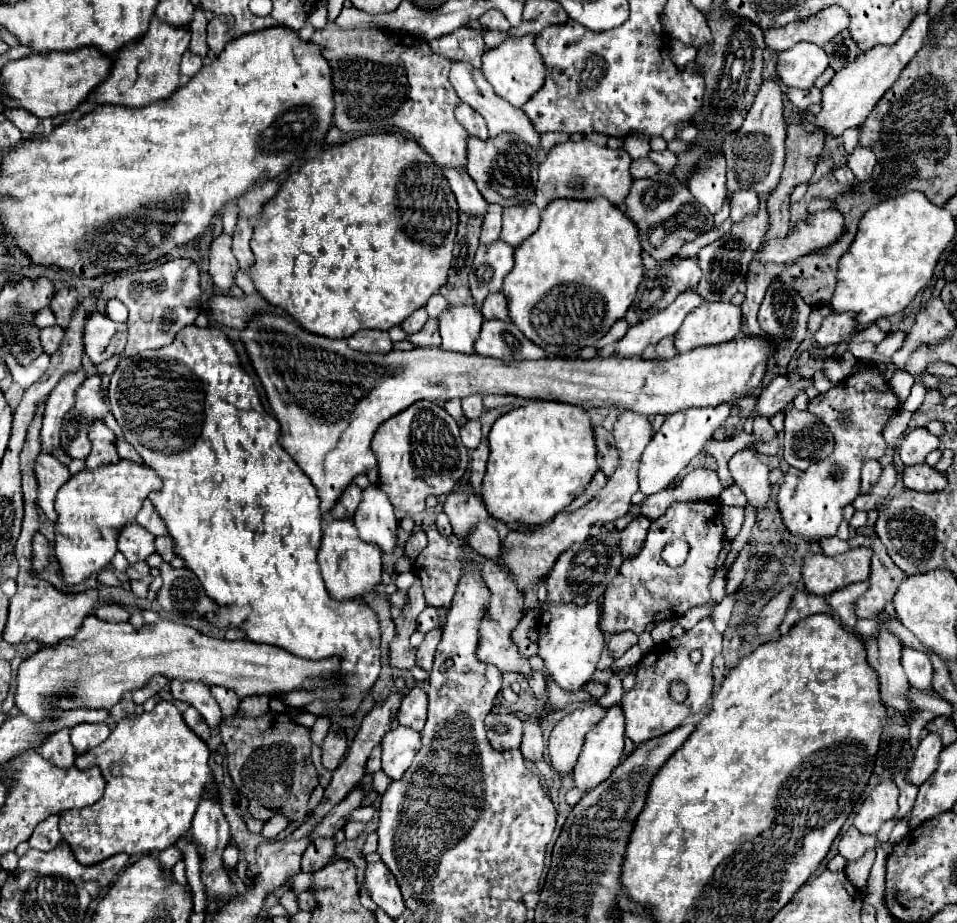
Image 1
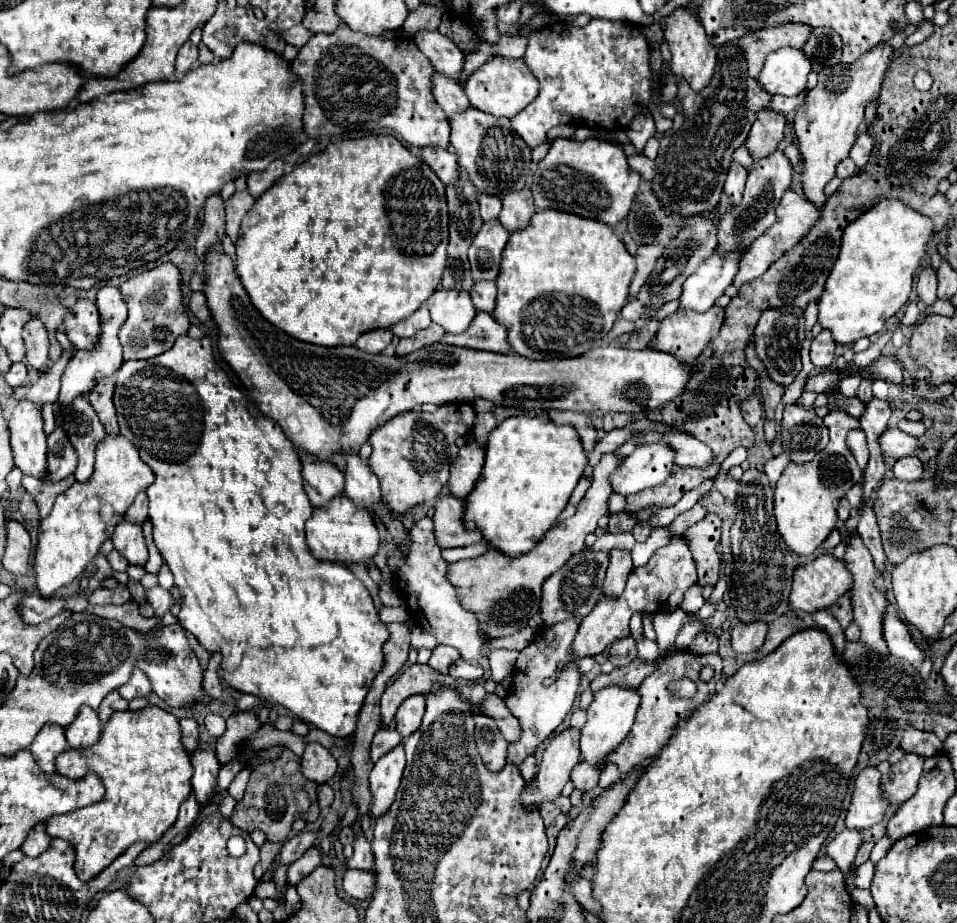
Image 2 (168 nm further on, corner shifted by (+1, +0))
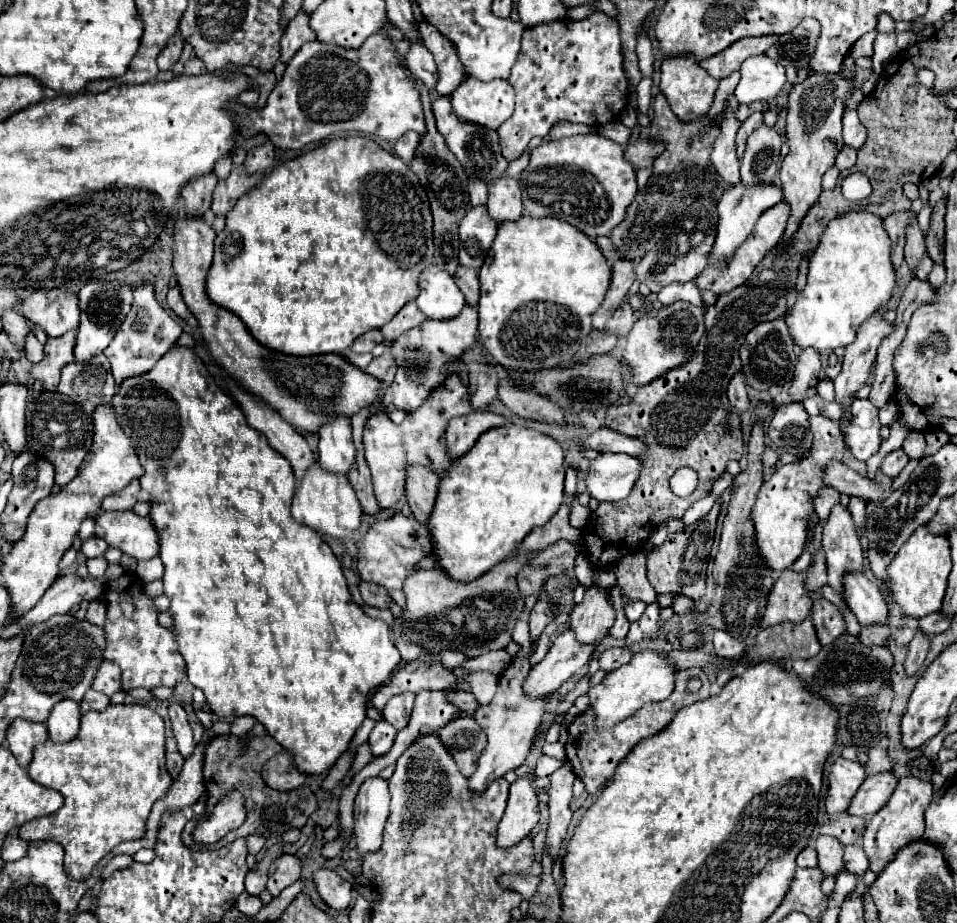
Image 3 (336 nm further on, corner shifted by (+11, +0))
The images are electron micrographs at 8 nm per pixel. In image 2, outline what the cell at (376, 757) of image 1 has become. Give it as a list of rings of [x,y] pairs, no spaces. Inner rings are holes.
[[[390,728],[380,730],[374,736],[374,742],[372,742],[372,748],[370,748],[372,762],[376,762],[380,756],[384,756],[388,750],[392,750],[392,746],[398,746],[400,740],[402,740],[402,736],[396,730],[390,730]]]

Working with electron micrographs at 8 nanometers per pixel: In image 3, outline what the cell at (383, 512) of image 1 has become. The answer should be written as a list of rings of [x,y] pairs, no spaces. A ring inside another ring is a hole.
[[[338,416],[332,422],[326,422],[318,434],[320,434],[320,446],[318,446],[320,464],[330,472],[346,474],[356,456],[350,420]]]

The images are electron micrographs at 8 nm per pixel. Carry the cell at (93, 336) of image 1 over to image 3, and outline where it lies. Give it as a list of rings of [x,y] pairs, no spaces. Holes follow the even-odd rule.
[[[64,286],[48,292],[34,292],[22,302],[22,314],[48,336],[62,336],[78,328],[78,294]]]

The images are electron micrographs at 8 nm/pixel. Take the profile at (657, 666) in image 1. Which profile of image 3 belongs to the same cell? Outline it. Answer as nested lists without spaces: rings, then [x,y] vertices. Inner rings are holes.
[[[690,668],[690,670],[680,670],[678,672],[678,678],[676,678],[676,688],[674,692],[670,694],[670,698],[666,698],[664,702],[656,702],[656,704],[648,704],[648,706],[642,706],[638,712],[634,712],[630,718],[626,718],[624,722],[618,722],[612,730],[601,729],[598,730],[594,727],[594,711],[589,708],[570,726],[568,726],[568,742],[566,742],[566,756],[568,756],[568,762],[572,764],[572,770],[574,774],[584,782],[588,794],[596,794],[600,792],[606,782],[612,778],[618,762],[642,740],[642,738],[648,738],[648,736],[654,736],[658,734],[660,730],[664,730],[674,714],[684,708],[684,706],[690,706],[692,702],[696,700],[704,700],[710,696],[710,682],[706,678],[706,674],[700,670],[700,668]],[[690,678],[698,678],[702,680],[702,688],[698,692],[690,692],[688,690],[688,680]]]

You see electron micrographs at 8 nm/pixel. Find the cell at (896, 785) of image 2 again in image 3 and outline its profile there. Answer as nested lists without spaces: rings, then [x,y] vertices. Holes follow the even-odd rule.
[[[890,772],[868,776],[862,782],[862,786],[858,788],[858,792],[854,794],[846,812],[852,816],[862,816],[862,818],[876,814],[888,802],[896,784],[898,784],[898,780]]]

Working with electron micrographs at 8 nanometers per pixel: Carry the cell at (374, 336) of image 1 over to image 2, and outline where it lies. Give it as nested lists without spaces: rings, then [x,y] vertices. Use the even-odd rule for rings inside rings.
[[[370,330],[358,338],[356,348],[370,352],[370,354],[376,354],[376,352],[382,352],[392,342],[392,336],[394,334],[390,330]]]

